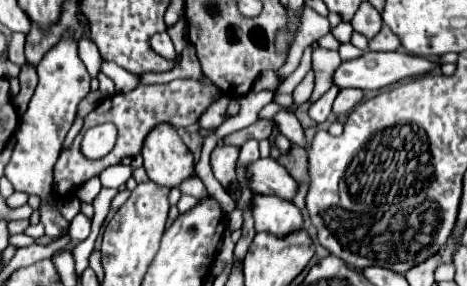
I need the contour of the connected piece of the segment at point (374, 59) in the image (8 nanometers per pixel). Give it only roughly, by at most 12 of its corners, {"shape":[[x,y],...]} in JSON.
{"shape":[[409,53],[343,61],[333,85],[377,91],[425,75],[435,63]]}

